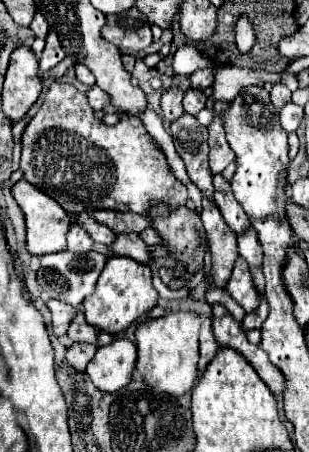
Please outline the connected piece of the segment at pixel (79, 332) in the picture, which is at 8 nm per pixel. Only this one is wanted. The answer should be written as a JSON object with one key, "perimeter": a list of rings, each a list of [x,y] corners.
{"perimeter":[[[81,314],[71,322],[67,336],[69,336],[73,342],[89,342],[89,344],[97,344],[97,328],[89,326],[89,324],[81,318]]]}

